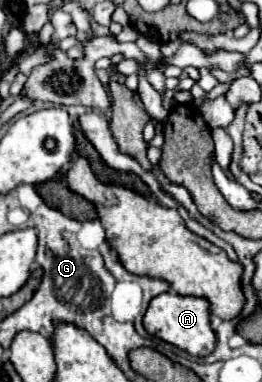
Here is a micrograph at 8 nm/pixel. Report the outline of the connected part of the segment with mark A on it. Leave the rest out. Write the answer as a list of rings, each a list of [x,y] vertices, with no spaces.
[[[174,291],[160,293],[160,297],[154,297],[146,309],[146,315],[142,319],[144,329],[150,335],[156,335],[158,339],[176,345],[178,349],[194,355],[194,357],[206,357],[214,351],[216,335],[210,327],[210,309],[208,301],[200,297],[182,297]]]

